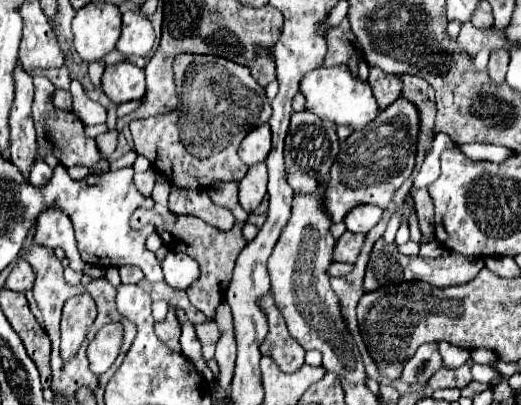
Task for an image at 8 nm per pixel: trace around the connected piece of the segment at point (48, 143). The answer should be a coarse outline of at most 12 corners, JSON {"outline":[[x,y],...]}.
{"outline":[[36,76],[38,156],[66,168],[96,164],[102,154],[78,116],[58,110],[52,82]]}

